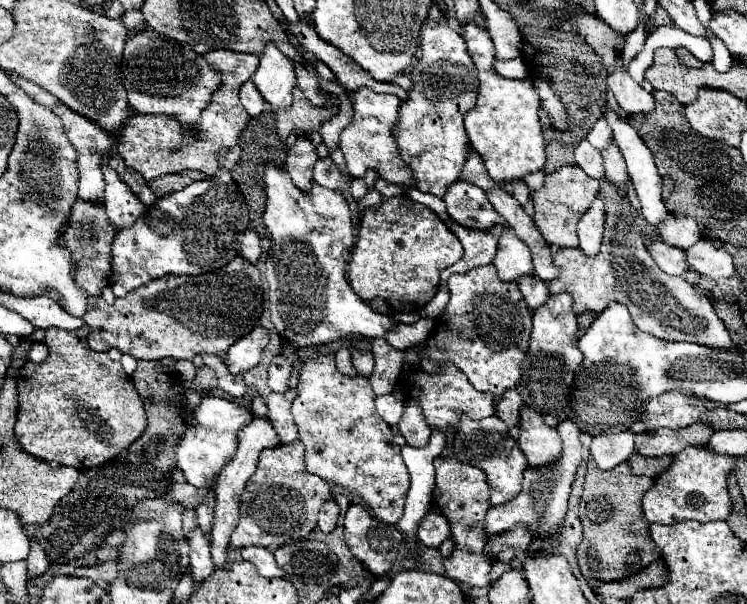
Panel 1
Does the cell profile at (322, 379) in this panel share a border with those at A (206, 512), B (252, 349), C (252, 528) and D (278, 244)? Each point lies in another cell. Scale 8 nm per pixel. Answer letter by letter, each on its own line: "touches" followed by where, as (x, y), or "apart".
A: apart
B: apart
C: touches (304, 464)
D: touches (307, 345)

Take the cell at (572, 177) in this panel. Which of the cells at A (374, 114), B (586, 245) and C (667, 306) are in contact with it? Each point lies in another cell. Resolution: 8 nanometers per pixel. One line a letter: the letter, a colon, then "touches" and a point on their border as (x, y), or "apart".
A: apart
B: touches (581, 218)
C: touches (565, 247)

